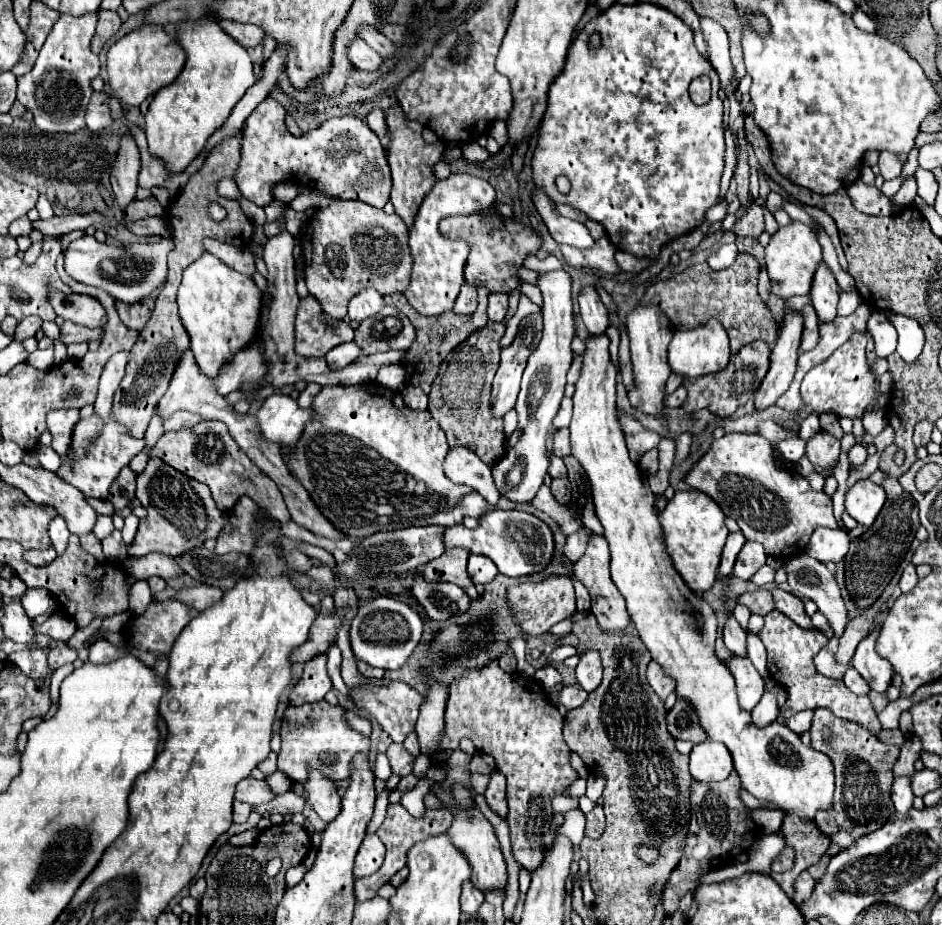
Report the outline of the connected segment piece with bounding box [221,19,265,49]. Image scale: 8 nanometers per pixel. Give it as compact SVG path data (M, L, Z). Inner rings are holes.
M221 19L221 25L229 35L233 35L237 41L241 41L241 45L245 45L245 49L257 47L263 43L265 31L257 25L239 23L239 21L231 21L231 19Z

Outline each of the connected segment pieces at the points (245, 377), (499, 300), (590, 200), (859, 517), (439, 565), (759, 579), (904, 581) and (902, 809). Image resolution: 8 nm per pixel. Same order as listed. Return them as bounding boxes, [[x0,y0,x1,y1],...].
[[211,231,407,395],[487,293,509,321],[533,1,725,257],[845,479,885,527],[423,547,479,599],[751,565,775,585],[899,563,919,593],[891,777,913,815]]

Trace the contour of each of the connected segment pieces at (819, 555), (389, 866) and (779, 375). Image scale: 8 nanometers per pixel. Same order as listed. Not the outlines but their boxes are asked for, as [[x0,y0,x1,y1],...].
[[807,527,849,563],[355,805,453,901],[755,309,803,409]]

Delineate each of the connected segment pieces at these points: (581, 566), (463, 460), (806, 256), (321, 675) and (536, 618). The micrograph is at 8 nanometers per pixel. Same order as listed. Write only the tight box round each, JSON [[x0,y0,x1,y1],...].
[[573,533,629,631],[445,447,501,505],[765,221,823,299],[289,653,333,705],[509,577,575,635]]

